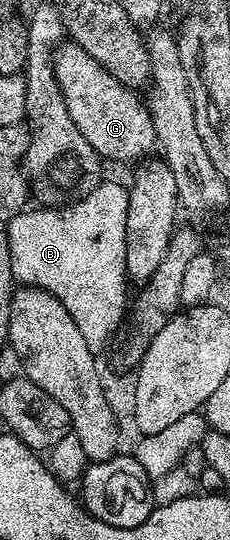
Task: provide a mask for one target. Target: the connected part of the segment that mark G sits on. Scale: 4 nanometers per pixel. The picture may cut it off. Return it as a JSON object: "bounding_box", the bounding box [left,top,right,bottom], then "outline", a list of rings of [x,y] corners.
{"bounding_box":[51,43,157,163],"outline":[[[62,43],[52,50],[51,60],[53,62],[53,74],[59,83],[59,91],[63,95],[63,103],[67,103],[67,115],[71,115],[71,123],[75,123],[75,127],[79,127],[79,135],[83,135],[83,139],[87,139],[87,143],[91,143],[91,147],[97,156],[109,161],[133,161],[137,163],[142,160],[143,155],[149,155],[154,152],[157,145],[157,136],[155,135],[155,127],[151,123],[151,115],[149,114],[149,106],[144,100],[141,101],[134,90],[129,89],[126,85],[121,85],[113,75],[111,75],[103,67],[99,67],[99,63],[95,63],[95,59],[91,59],[91,55],[87,55],[87,51],[83,51],[83,47],[72,43]]]}

